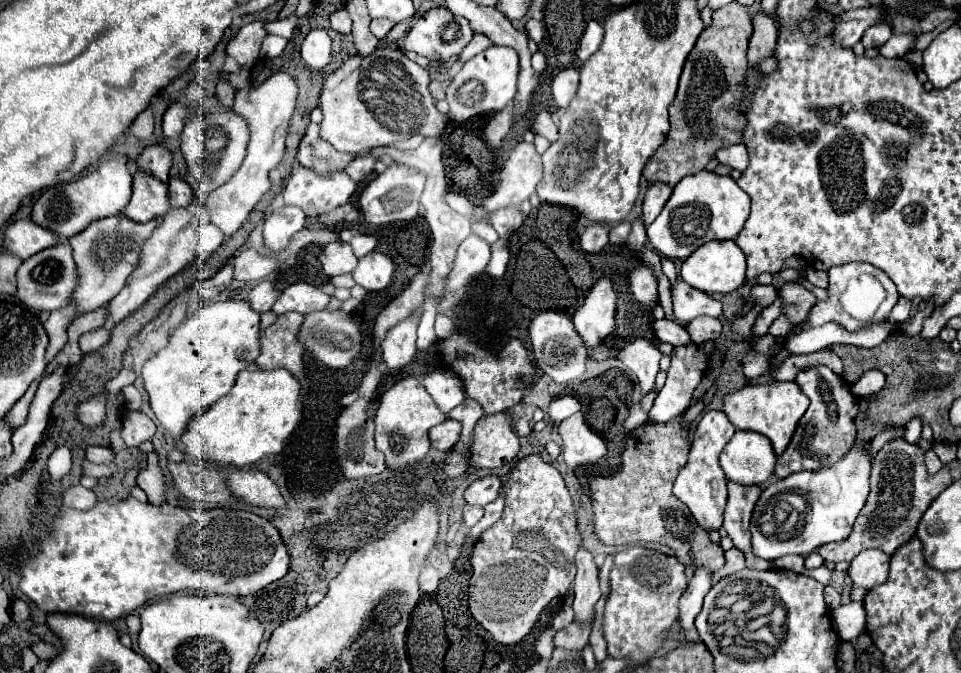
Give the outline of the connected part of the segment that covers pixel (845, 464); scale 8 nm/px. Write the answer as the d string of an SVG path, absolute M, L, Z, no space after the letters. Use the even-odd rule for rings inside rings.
M869 442L855 444L839 462L835 462L829 468L819 468L815 472L797 472L793 476L787 476L783 480L777 480L769 484L769 488L763 490L763 494L779 494L787 490L797 490L807 498L809 512L805 522L805 532L791 540L777 540L771 536L765 536L759 526L751 526L753 536L753 552L759 558L773 560L777 556L796 554L806 558L813 550L817 550L823 544L845 540L851 534L853 522L859 516L861 508L865 506L867 494L869 494L869 470L871 470L871 458L869 458ZM789 544L789 550L787 550Z

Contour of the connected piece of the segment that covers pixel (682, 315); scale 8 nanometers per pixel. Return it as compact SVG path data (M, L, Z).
M677 278L671 284L671 296L673 296L673 312L675 318L683 324L689 324L697 316L721 316L723 308L721 302L709 298L701 290L685 284L681 278Z

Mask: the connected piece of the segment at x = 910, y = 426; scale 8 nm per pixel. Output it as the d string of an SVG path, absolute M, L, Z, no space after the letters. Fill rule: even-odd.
M921 418L909 420L909 422L907 422L907 430L905 430L905 440L911 442L911 444L915 444L915 442L919 440L919 436L921 436L921 426L923 426Z

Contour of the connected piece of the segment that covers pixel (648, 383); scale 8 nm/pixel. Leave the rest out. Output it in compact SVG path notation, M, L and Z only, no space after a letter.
M635 340L629 346L625 346L617 358L621 362L627 362L627 366L637 374L641 396L649 394L655 386L655 376L659 372L659 360L661 352L653 346L651 340Z

